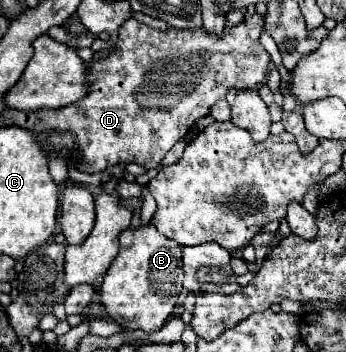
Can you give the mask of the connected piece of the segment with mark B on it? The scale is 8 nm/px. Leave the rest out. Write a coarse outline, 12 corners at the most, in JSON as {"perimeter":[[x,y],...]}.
{"perimeter":[[126,229],[100,303],[126,331],[158,331],[182,291],[182,247]]}

